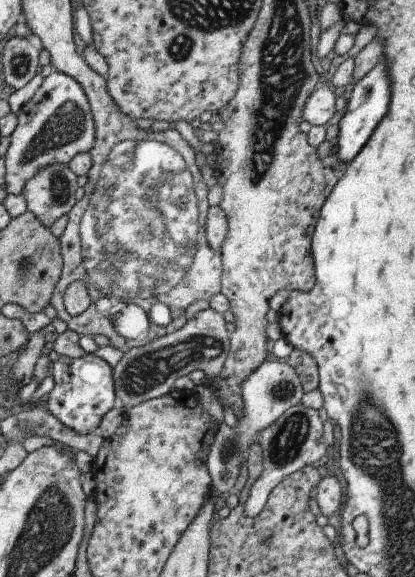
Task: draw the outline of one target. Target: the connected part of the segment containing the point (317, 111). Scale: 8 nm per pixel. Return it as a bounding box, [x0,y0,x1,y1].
[302,84,336,126]

